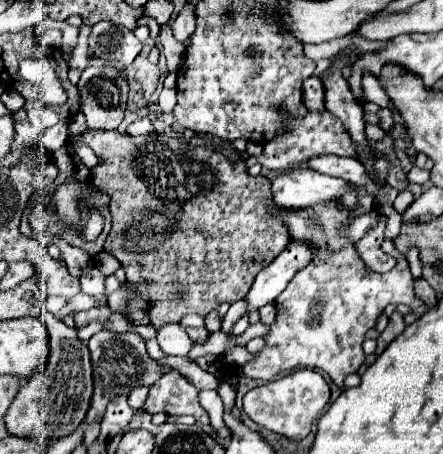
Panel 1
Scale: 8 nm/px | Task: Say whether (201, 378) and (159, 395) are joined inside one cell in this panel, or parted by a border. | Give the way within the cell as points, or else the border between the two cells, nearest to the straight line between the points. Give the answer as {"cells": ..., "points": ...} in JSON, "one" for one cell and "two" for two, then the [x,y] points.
{"cells":"two","points":[[170,369],[178,369],[184,375],[184,378],[187,378],[189,381],[191,381],[192,384],[195,384],[199,389],[201,389]]}

